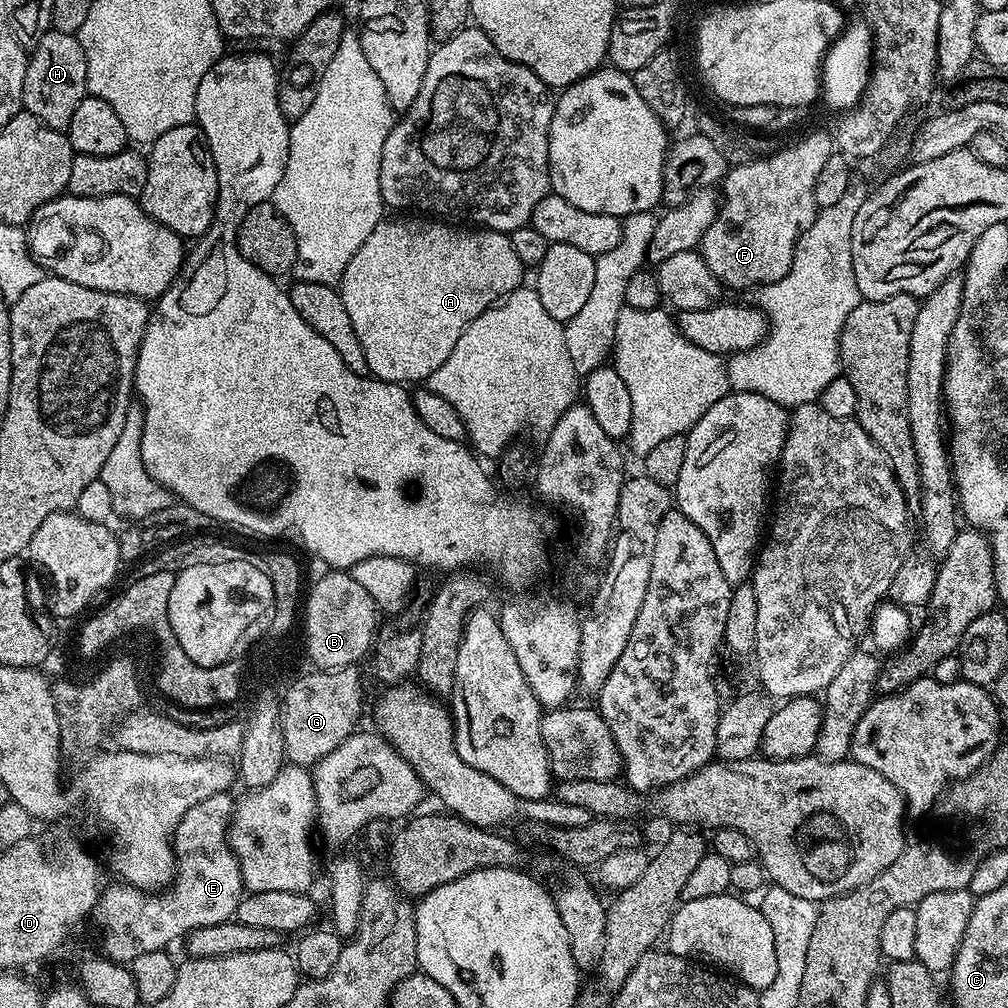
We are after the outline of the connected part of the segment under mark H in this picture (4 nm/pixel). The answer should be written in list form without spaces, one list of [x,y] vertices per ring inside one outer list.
[[[49,30],[31,49],[26,66],[26,82],[22,82],[22,108],[46,126],[67,129],[78,102],[89,95],[86,74],[86,54],[80,45],[79,35]]]

